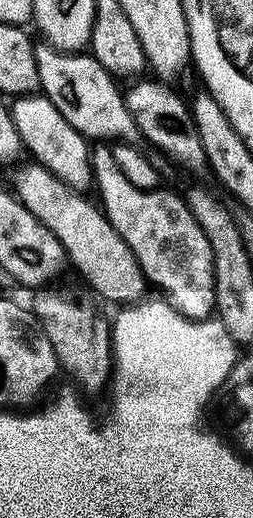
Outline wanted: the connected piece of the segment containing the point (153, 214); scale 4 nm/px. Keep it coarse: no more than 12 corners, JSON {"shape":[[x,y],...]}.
{"shape":[[111,148],[92,179],[142,274],[186,319],[217,308],[213,253],[185,198],[137,189]]}

